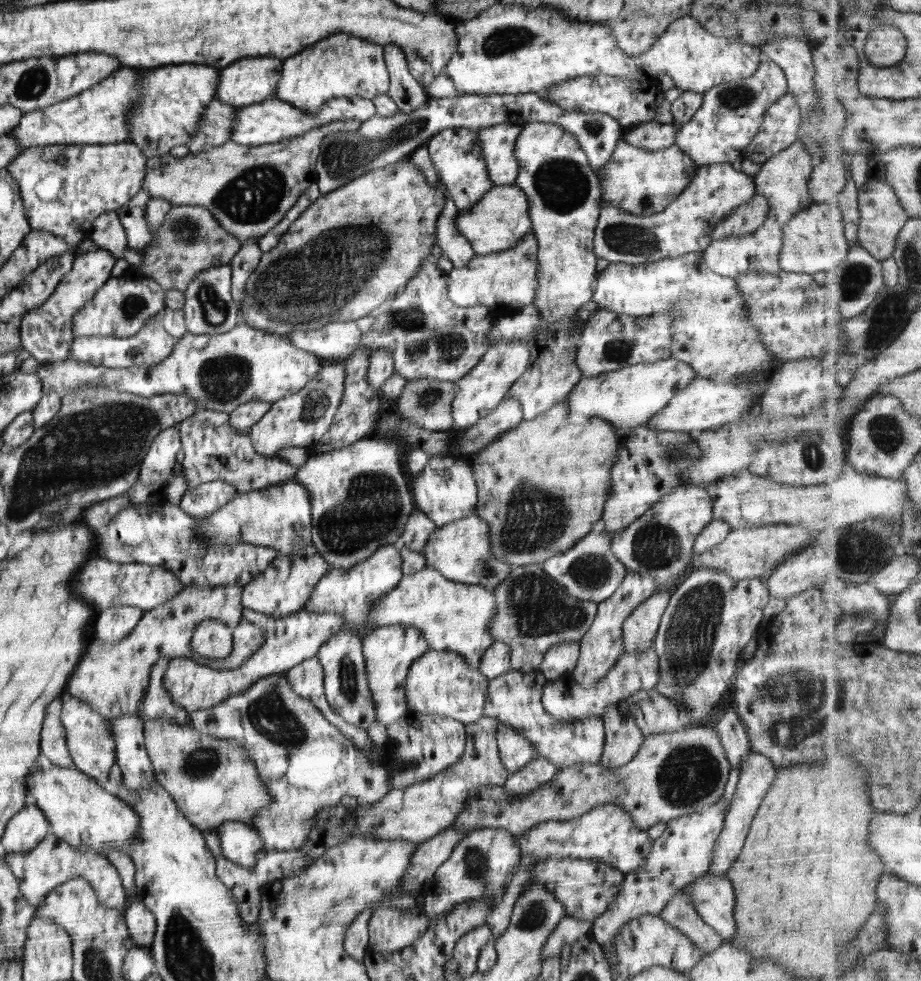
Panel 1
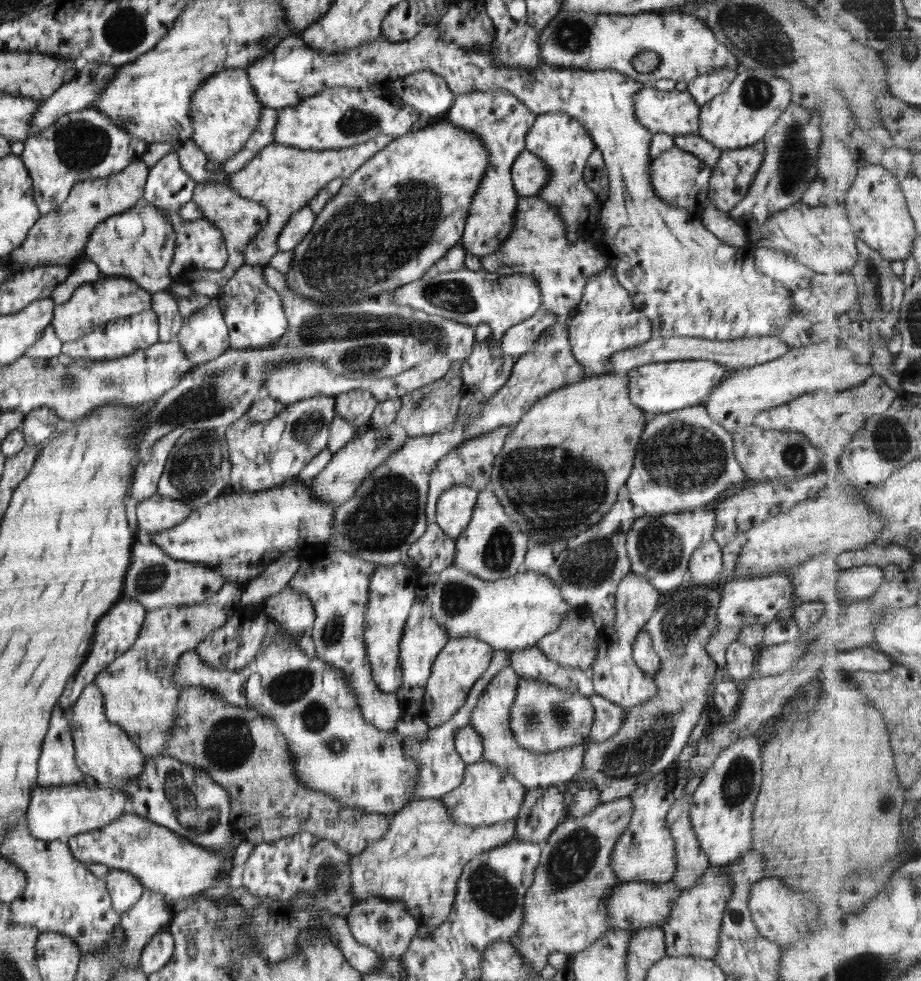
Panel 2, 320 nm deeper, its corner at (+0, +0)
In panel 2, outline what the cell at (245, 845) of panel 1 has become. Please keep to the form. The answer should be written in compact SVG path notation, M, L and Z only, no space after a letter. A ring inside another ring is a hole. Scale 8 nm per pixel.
M309 833L293 834L276 841L256 844L243 864L241 884L260 900L280 899L283 911L294 910L290 904L293 894L311 893L314 896L314 908L345 917L354 904L349 894L349 857L344 850L339 850L334 842L327 839Z

